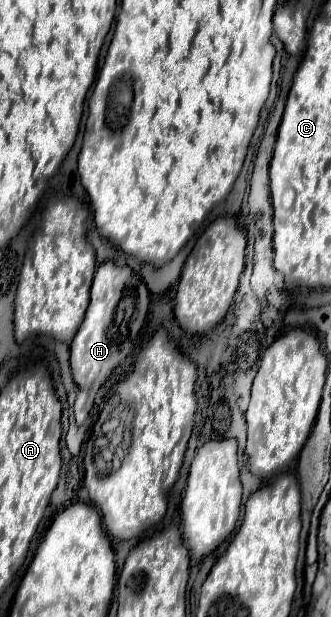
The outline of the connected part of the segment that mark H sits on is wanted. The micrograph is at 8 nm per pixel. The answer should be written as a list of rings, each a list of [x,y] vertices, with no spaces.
[[[112,260],[98,266],[90,290],[90,306],[86,318],[70,344],[70,368],[78,386],[78,396],[74,404],[78,426],[88,418],[88,412],[94,406],[94,398],[108,376],[120,362],[124,362],[132,354],[146,322],[148,306],[150,292],[128,266],[116,266]]]

